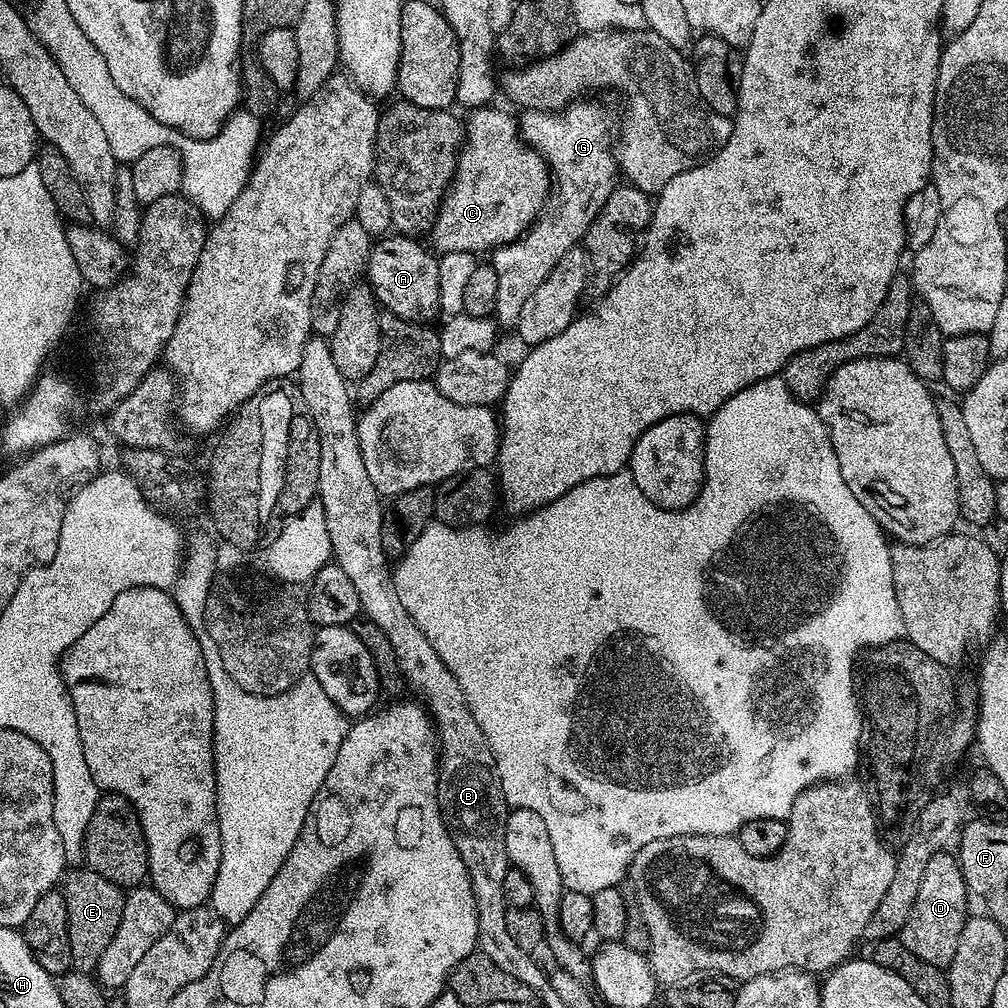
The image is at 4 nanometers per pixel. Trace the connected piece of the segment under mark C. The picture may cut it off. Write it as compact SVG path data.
M494 107L475 109L469 115L472 117L466 120L466 143L461 147L460 156L456 159L456 175L448 185L448 190L444 193L444 203L440 205L440 213L432 223L431 247L437 253L481 254L480 252L487 253L502 244L514 242L536 223L548 203L552 186L548 164L539 152L525 145L517 121L511 120L506 113L499 112Z

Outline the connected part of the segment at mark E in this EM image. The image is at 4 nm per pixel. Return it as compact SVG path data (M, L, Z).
M81 866L71 872L72 869L63 877L62 891L66 898L72 968L77 972L92 974L96 971L96 963L102 958L102 950L110 946L110 940L118 930L118 922L122 922L125 893L93 868Z

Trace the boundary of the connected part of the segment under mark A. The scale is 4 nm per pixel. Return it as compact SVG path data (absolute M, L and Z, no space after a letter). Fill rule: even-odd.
M388 234L377 239L372 249L368 251L366 284L376 295L376 303L383 311L392 312L403 320L432 322L440 312L438 294L440 262L427 247L424 249L420 242L419 239L403 234Z

